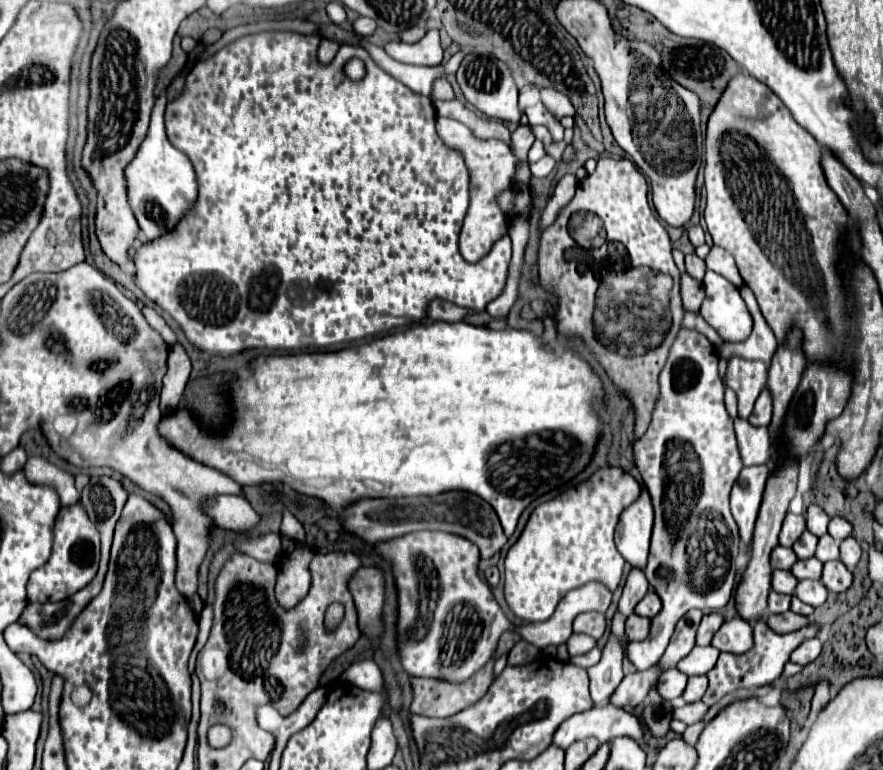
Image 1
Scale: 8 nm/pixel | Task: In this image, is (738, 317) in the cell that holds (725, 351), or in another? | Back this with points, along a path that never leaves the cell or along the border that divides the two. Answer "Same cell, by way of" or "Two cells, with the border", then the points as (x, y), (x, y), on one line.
Two cells, with the border (723, 342), (745, 341), (753, 331), (753, 317), (750, 315), (750, 312), (746, 307), (746, 303), (744, 303), (744, 300), (740, 295), (739, 288)

